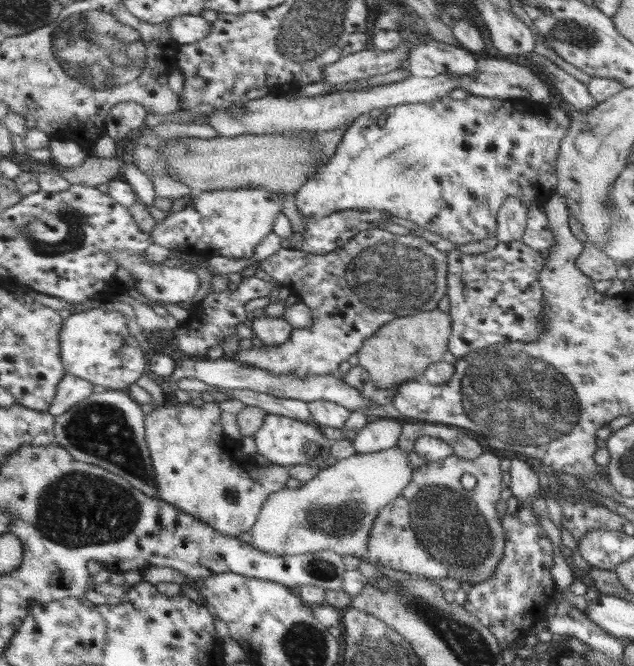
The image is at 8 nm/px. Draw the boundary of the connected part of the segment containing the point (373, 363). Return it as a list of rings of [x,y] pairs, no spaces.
[[[440,309],[394,319],[366,340],[358,354],[360,364],[379,388],[390,390],[405,381],[421,380],[431,364],[444,361],[444,354],[451,350],[452,333],[452,315]]]

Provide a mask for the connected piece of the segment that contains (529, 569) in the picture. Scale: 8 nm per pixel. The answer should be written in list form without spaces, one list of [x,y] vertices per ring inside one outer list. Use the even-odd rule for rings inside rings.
[[[516,496],[508,501],[503,526],[507,532],[506,558],[491,580],[474,585],[465,607],[496,633],[505,649],[510,650],[516,640],[528,636],[530,630],[542,622],[550,604],[555,603],[558,586],[553,575],[556,546],[540,525],[535,512],[526,508]]]

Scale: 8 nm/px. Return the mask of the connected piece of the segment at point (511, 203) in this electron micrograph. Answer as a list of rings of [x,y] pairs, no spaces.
[[[511,196],[499,212],[499,241],[524,240],[530,226],[530,210],[517,196]]]

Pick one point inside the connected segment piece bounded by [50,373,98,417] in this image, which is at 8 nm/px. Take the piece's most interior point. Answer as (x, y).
(73, 390)

